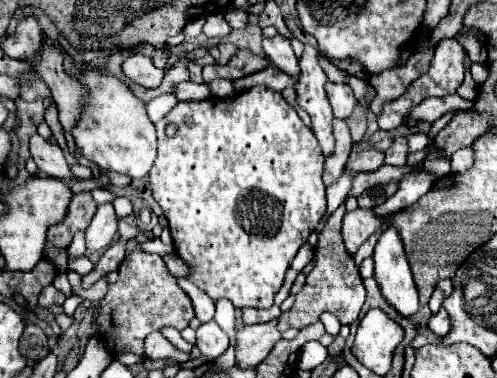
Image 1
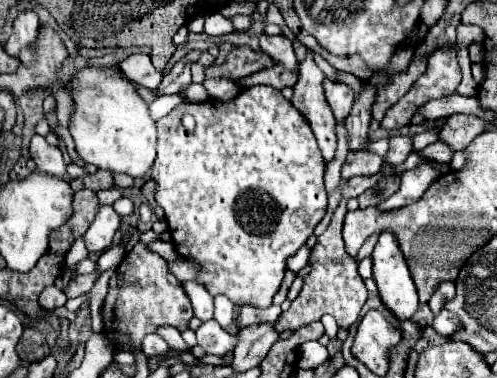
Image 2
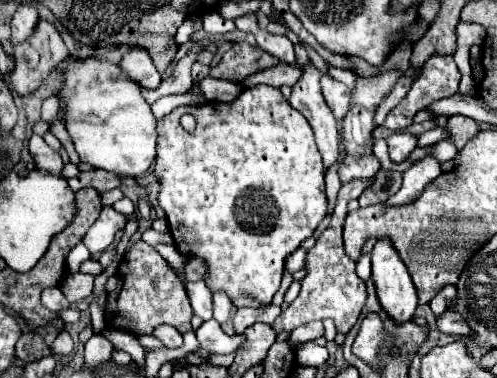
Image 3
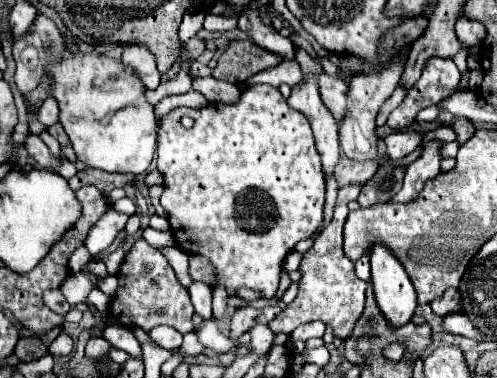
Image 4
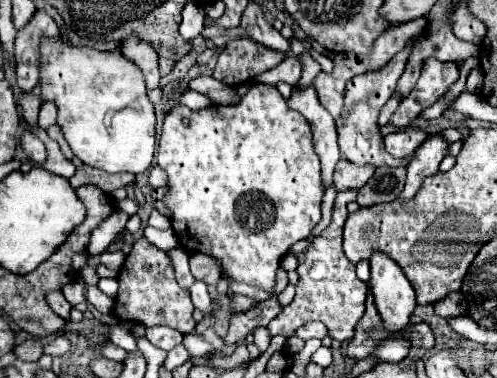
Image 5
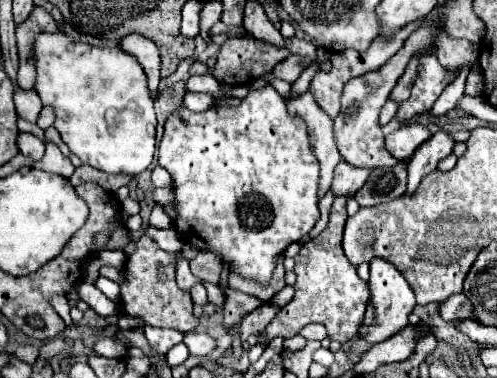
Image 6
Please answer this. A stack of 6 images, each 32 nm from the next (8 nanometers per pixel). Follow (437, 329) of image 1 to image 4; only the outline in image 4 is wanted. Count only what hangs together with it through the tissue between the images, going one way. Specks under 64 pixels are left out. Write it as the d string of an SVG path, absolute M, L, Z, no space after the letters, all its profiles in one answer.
M446 314L442 328L444 328L444 332L460 334L460 336L474 338L480 342L480 332L476 332L476 328L472 328L472 324L468 324L468 320L464 320L464 316L460 316L460 314Z

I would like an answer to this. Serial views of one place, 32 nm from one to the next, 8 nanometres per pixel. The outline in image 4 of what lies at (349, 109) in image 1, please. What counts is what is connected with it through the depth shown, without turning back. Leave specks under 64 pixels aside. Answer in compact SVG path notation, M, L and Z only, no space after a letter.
M320 74L320 94L326 104L326 108L332 112L332 116L340 122L340 118L346 112L346 100L348 100L348 88L340 78L334 78L328 74Z

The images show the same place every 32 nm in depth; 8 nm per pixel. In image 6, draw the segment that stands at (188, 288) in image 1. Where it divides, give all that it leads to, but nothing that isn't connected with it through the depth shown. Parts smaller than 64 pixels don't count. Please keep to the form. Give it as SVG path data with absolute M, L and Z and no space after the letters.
M194 284L192 286L192 290L190 290L190 294L192 294L192 300L194 300L194 304L198 304L198 306L206 306L208 304L208 296L206 296L206 288L204 288L204 284Z

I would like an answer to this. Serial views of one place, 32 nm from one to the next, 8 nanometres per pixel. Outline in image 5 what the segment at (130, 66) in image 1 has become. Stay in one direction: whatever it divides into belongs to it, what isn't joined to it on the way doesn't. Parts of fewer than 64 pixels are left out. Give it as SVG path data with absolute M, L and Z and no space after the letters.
M124 40L122 54L124 54L126 60L134 62L142 70L148 90L158 88L160 72L158 72L156 52L152 52L152 48L148 48L148 44L144 44L142 40Z

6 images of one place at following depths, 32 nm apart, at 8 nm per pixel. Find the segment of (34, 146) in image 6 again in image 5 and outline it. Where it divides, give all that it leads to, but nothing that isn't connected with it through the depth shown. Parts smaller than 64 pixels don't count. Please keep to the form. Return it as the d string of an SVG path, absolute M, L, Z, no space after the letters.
M26 132L26 134L22 136L22 148L24 148L24 152L26 152L34 162L38 162L38 164L44 164L46 158L48 158L46 146L44 146L44 144L40 142L40 138L34 136L32 132Z

